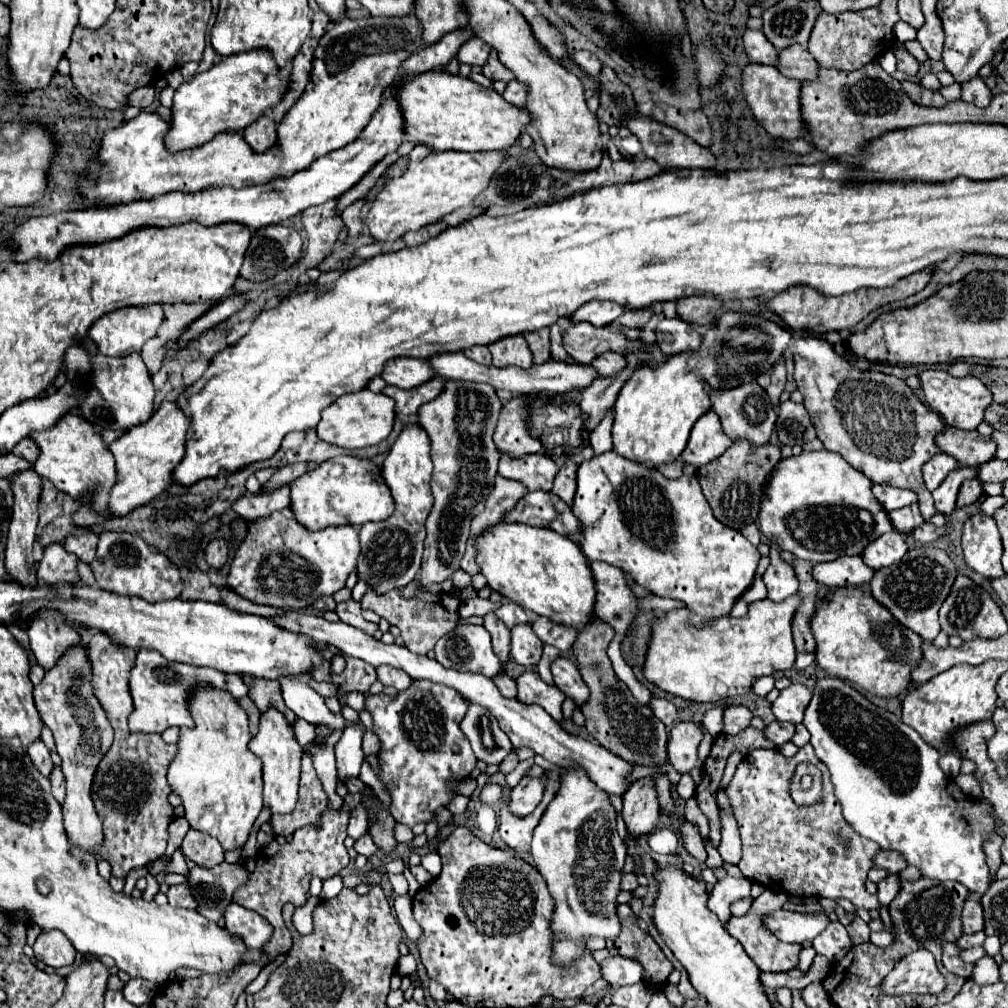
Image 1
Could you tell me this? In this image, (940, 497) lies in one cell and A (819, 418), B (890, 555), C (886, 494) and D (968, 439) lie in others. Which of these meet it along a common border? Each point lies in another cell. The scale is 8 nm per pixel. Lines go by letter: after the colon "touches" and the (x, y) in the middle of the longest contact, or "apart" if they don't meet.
A: touches (933, 502)
B: apart
C: apart
D: touches (968, 465)

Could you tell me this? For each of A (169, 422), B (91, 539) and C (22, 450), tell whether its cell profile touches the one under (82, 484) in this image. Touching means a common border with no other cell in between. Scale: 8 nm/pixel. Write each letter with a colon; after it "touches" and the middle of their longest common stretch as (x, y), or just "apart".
A: touches (115, 478)
B: apart
C: touches (38, 448)

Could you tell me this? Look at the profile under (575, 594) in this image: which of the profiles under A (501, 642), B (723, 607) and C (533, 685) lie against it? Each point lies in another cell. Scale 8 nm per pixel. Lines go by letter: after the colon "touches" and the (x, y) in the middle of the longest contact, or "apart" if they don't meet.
A: apart
B: touches (583, 554)
C: apart

